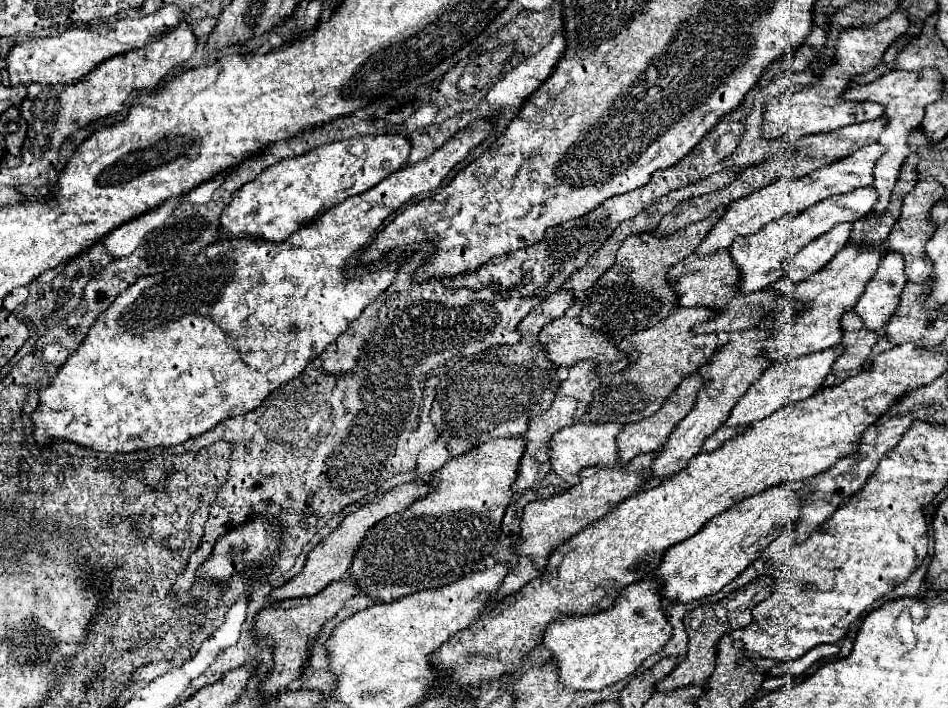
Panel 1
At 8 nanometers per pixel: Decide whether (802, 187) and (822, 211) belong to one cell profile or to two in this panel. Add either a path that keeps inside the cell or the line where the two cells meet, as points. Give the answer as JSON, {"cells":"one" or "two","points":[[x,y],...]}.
{"cells":"two","points":[[777,219],[781,218],[781,216],[800,214],[807,210],[807,208],[813,207],[817,202],[821,202],[821,200],[848,194],[856,190]]}

